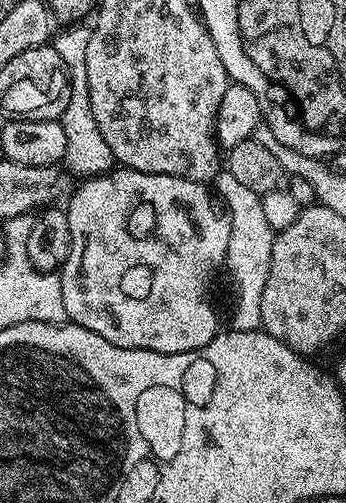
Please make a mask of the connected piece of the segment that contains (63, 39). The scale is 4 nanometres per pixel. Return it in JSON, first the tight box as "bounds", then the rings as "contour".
{"bounds":[50,25,114,177],"contour":[[[84,25],[65,26],[55,32],[50,45],[56,50],[58,57],[62,57],[68,70],[68,83],[72,86],[70,101],[66,105],[64,114],[58,120],[66,131],[66,153],[63,166],[73,176],[91,177],[109,174],[113,170],[114,160],[110,153],[110,145],[106,145],[102,133],[98,133],[98,125],[94,122],[94,113],[90,110],[90,93],[86,85],[86,45],[90,45],[90,30]]]}

